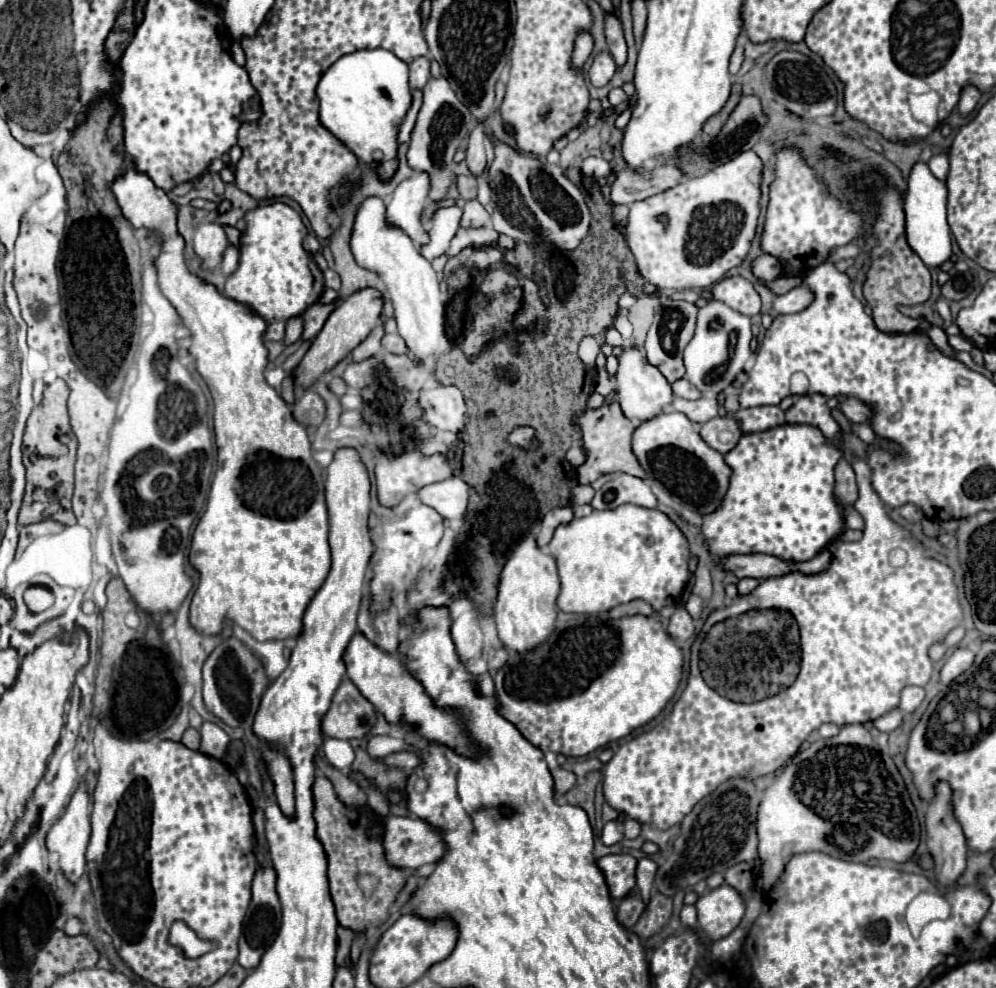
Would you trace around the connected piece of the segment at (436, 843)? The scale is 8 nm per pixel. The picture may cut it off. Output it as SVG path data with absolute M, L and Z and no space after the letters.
M388 817L382 839L386 861L398 869L418 869L444 857L440 833L418 817Z

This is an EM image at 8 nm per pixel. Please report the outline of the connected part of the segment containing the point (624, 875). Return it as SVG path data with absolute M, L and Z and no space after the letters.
M628 853L598 859L598 867L604 873L612 899L624 899L636 889L636 863L638 861Z

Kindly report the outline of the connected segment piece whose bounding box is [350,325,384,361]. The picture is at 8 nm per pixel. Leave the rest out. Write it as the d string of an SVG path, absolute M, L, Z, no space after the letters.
M378 325L372 329L372 333L350 353L350 359L352 361L364 361L368 357L374 357L378 351L380 351L380 341L382 341L382 335L384 335L384 327Z

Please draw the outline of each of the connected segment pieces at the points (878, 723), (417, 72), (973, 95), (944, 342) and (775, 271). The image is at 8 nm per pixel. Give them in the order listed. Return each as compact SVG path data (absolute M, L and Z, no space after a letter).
M894 709L894 711L878 717L878 719L874 721L874 727L880 729L880 731L884 731L884 733L890 733L890 731L894 731L900 723L902 723L902 711L900 711L900 709Z
M430 57L414 59L414 63L410 63L410 87L422 89L428 79L430 79Z
M972 85L964 87L962 97L960 97L960 103L958 103L958 111L960 111L960 115L962 115L962 117L968 117L968 115L976 109L978 101L980 101L980 91L978 91L976 87L972 87Z
M936 327L936 329L928 329L928 335L930 335L930 339L934 341L934 345L940 347L942 351L950 351L950 349L952 349L952 347L948 345L948 337L946 337L944 329L940 329L940 327Z
M762 255L762 257L758 257L758 259L754 261L752 271L754 271L754 275L756 275L758 279L762 279L762 281L774 281L774 279L778 279L780 275L786 273L784 267L782 267L782 263L780 263L780 259L778 259L778 257L772 257L772 255Z

